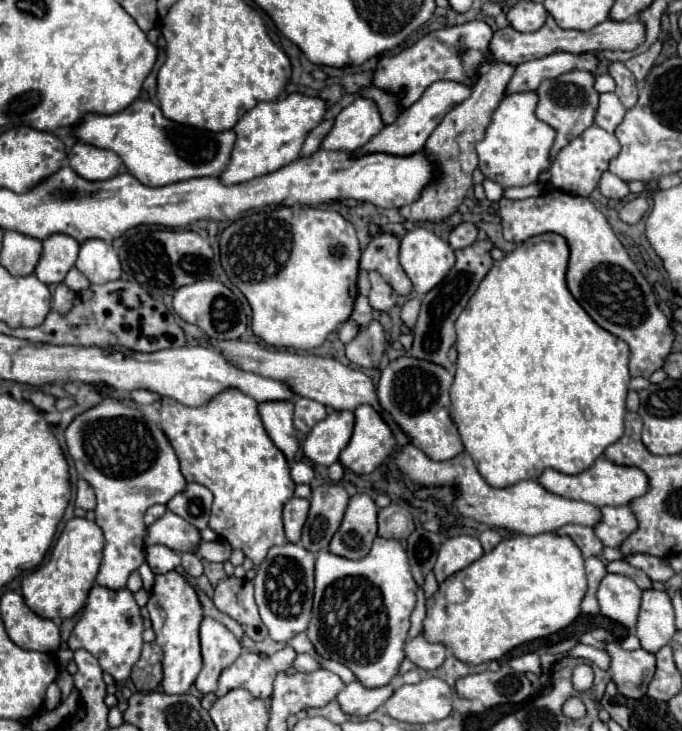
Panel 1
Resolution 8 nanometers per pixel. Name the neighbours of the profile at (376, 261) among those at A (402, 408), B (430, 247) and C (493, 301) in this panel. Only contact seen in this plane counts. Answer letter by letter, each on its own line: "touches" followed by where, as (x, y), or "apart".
A: apart
B: touches (402, 266)
C: apart

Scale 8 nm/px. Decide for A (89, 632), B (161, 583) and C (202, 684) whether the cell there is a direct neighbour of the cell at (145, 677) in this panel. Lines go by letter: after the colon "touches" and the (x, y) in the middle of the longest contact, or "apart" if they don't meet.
A: touches (135, 662)
B: touches (161, 662)
C: apart

